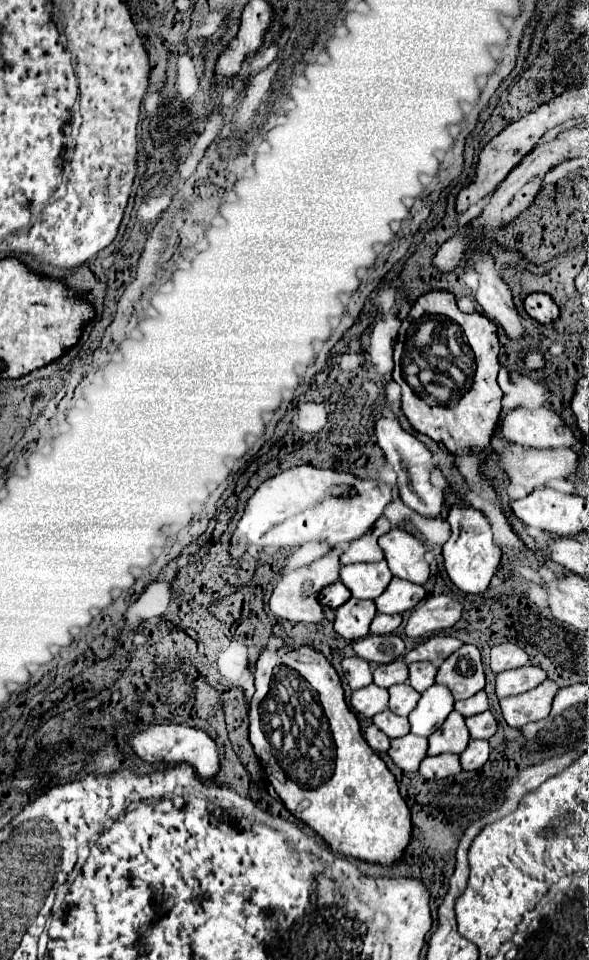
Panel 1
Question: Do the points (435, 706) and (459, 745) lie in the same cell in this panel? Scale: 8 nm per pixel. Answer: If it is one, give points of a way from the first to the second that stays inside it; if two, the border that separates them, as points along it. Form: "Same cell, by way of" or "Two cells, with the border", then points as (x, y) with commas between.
Two cells, with the border (428, 738), (442, 726), (442, 723), (445, 723), (446, 717), (454, 710)

